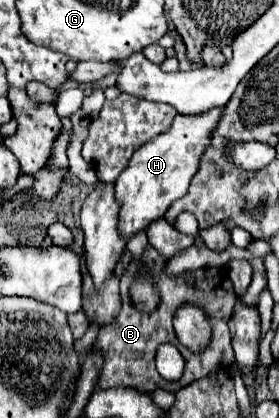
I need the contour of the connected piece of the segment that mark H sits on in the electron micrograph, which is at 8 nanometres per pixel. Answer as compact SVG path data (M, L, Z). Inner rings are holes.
M224 106L212 108L202 114L176 114L172 126L160 136L146 142L140 150L134 152L130 164L116 180L116 196L122 204L120 208L120 232L130 238L138 230L146 230L150 222L164 216L170 204L182 198L190 186L192 176L198 172L200 158L210 146L210 136L218 128Z

